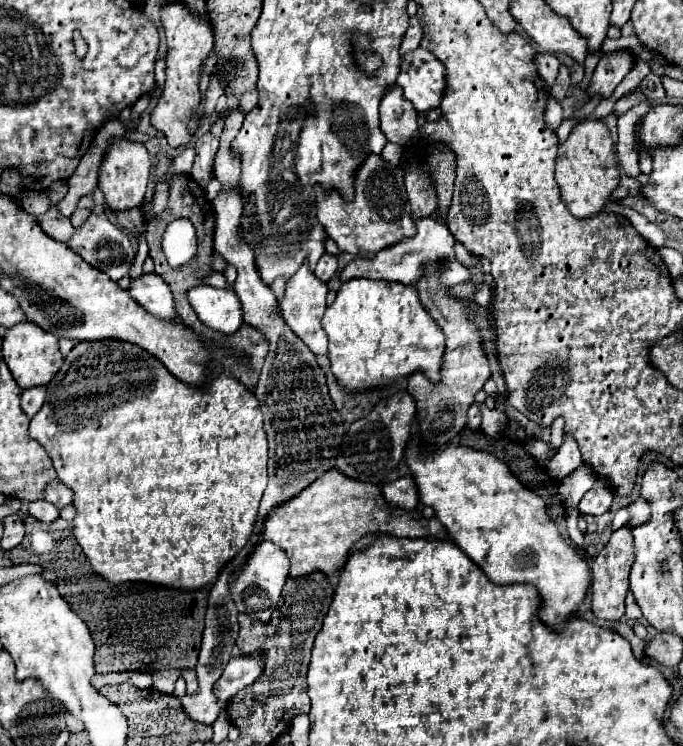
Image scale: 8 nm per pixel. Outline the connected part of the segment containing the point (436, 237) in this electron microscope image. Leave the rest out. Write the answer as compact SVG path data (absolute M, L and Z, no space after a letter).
M423 216L423 218L417 220L417 236L405 238L405 240L401 240L401 242L389 246L389 248L383 248L381 252L375 254L375 258L369 258L369 260L357 258L357 260L349 262L339 272L339 280L347 282L349 278L373 278L373 280L397 280L397 282L413 284L413 282L419 280L419 276L423 272L423 266L427 262L445 260L447 266L445 266L445 272L443 272L441 280L445 280L445 284L459 284L465 278L469 278L469 270L455 260L453 244L455 244L455 238L451 236L449 228L443 222L437 222L431 216Z

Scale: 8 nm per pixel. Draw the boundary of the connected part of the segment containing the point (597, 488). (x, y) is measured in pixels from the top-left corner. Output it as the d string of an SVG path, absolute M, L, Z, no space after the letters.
M599 480L593 484L593 488L589 488L583 498L579 500L579 512L583 514L591 514L591 516L601 516L603 512L609 510L611 506L611 492L605 488L605 484L601 484Z

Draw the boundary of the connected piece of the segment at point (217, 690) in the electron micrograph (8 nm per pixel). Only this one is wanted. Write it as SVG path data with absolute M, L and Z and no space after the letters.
M255 650L251 654L239 654L229 660L223 676L213 686L213 694L227 704L231 696L253 684L265 670L265 650Z

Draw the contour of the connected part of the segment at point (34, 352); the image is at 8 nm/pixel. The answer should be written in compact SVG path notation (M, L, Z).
M19 322L13 328L7 328L3 336L3 358L15 378L15 382L21 388L31 388L37 384L49 384L49 380L55 376L55 372L63 364L63 356L59 352L59 338L51 332L45 332L33 322Z

